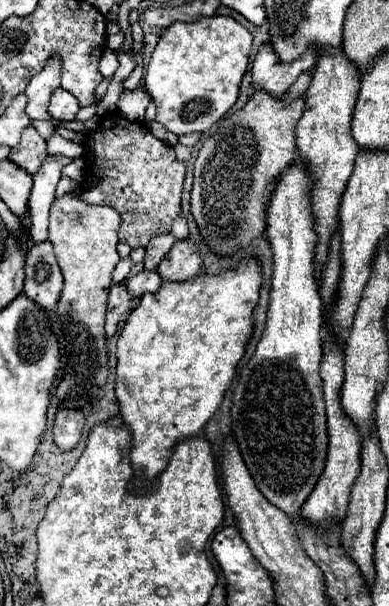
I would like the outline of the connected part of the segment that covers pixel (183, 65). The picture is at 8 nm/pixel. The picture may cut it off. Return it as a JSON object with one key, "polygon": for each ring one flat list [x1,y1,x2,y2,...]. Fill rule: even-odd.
{"polygon":[[205,17,193,23,173,23,165,29,161,35,143,75,143,83,147,93,157,105,157,123,161,123,167,131,175,135,187,135,187,133,203,133,213,123,217,123,237,101,239,87,243,81,243,75,249,65,249,53,251,53,251,41,253,35,237,23,233,17]]}

